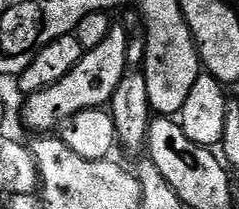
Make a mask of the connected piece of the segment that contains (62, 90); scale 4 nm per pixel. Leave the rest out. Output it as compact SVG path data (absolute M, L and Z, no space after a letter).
M113 26L101 42L101 46L86 49L83 57L53 86L49 86L40 92L30 93L23 104L23 120L35 131L35 134L51 134L65 123L73 114L90 108L106 109L113 98L113 90L121 82L121 78L128 72L127 66L127 42L128 29L122 26Z

